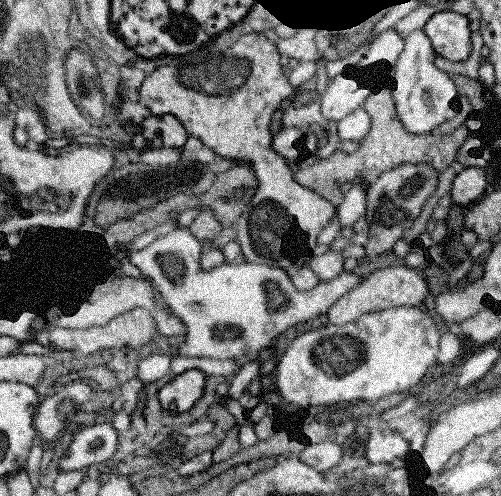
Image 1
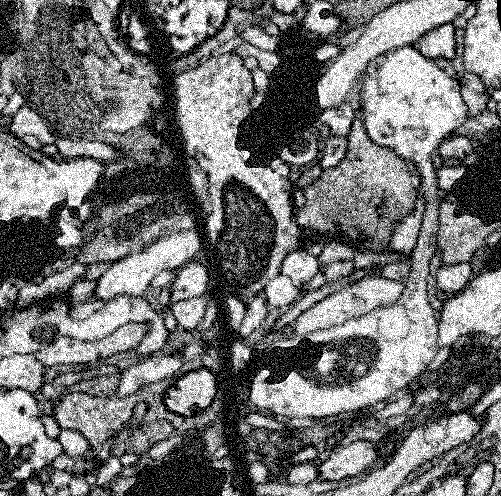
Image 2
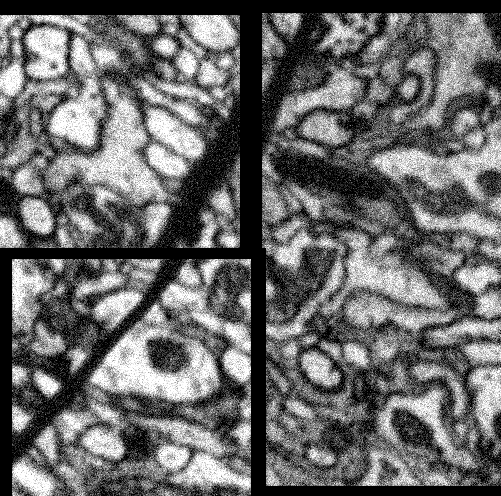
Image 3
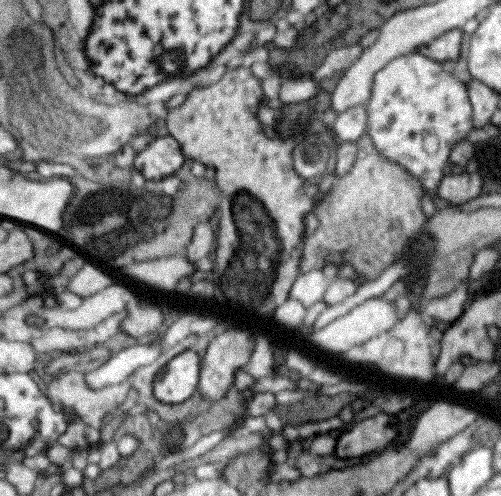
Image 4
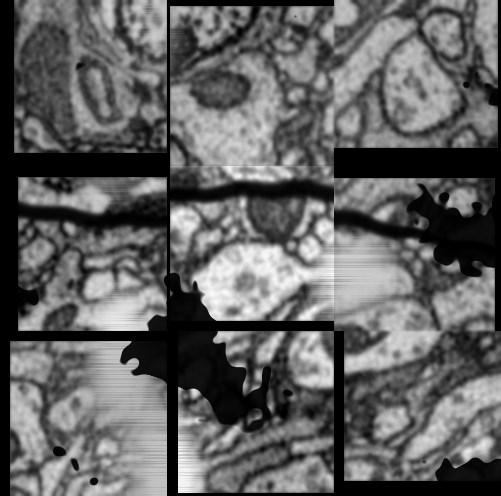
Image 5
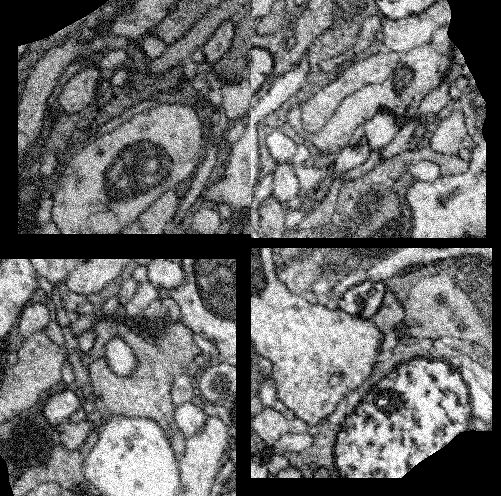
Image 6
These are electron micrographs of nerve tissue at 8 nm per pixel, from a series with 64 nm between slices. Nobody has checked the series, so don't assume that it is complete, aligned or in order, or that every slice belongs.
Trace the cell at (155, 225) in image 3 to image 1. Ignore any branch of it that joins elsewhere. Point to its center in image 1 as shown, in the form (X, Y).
(354, 204)

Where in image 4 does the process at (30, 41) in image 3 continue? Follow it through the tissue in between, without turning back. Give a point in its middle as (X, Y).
(448, 48)

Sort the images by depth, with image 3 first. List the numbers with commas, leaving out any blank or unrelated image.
3, 1, 5, 6, 2, 4

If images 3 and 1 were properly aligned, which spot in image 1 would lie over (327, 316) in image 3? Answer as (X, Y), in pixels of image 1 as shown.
(177, 334)

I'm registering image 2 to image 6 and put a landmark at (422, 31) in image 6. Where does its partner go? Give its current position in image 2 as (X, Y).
(8, 365)

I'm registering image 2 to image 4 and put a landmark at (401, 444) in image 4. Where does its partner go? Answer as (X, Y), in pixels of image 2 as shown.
(378, 469)

